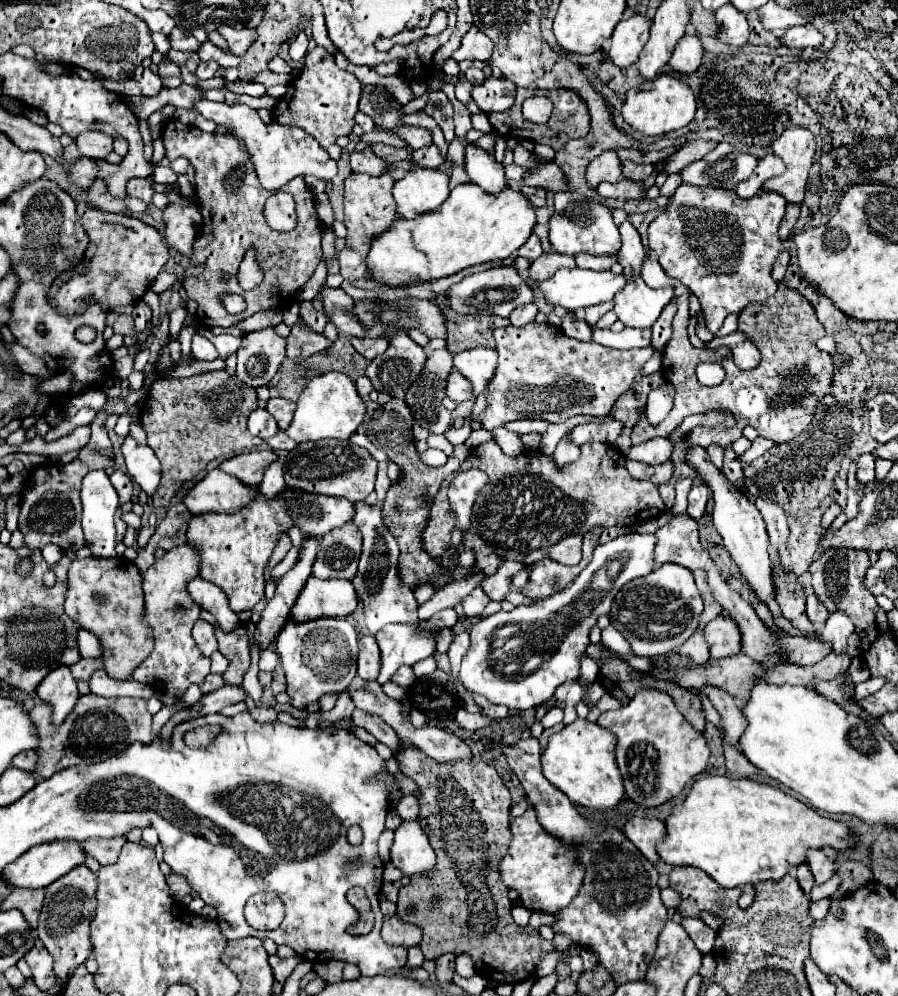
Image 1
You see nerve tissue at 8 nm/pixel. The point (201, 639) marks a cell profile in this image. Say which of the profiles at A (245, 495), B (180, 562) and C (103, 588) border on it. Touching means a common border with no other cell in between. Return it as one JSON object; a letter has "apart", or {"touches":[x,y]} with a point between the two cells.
{"A":"apart","B":{"touches":[196,643]},"C":"apart"}

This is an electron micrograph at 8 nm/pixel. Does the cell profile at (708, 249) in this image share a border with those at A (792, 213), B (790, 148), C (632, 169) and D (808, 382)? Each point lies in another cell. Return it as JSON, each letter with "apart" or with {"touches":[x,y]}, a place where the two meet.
{"A":{"touches":[780,223]},"B":{"touches":[778,192]},"C":"apart","D":{"touches":[760,301]}}

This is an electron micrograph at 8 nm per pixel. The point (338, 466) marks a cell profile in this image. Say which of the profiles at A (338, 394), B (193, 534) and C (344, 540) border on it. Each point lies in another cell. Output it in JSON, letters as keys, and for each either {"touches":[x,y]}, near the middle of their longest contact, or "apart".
{"A":{"touches":[322,439]},"B":{"touches":[321,494]},"C":"apart"}

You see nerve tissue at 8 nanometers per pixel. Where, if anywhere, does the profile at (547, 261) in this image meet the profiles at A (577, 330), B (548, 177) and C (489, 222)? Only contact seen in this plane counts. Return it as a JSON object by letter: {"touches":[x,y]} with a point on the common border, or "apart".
{"A":"apart","B":"apart","C":"apart"}

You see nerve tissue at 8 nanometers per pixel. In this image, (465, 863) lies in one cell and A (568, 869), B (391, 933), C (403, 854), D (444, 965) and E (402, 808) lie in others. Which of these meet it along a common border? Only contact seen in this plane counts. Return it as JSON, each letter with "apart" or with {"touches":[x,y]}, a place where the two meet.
{"A":{"touches":[502,857]},"B":{"touches":[412,923]},"C":{"touches":[430,846]},"D":{"touches":[444,953]},"E":{"touches":[419,809]}}

